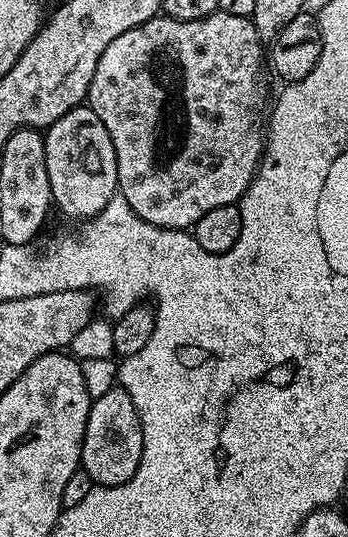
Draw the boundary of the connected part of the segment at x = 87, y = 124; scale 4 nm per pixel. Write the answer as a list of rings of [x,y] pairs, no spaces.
[[[88,104],[63,115],[54,125],[44,130],[47,151],[47,179],[51,179],[53,205],[65,217],[76,223],[84,223],[99,215],[111,199],[118,196],[117,160],[111,135],[103,127],[103,119],[95,115]]]

